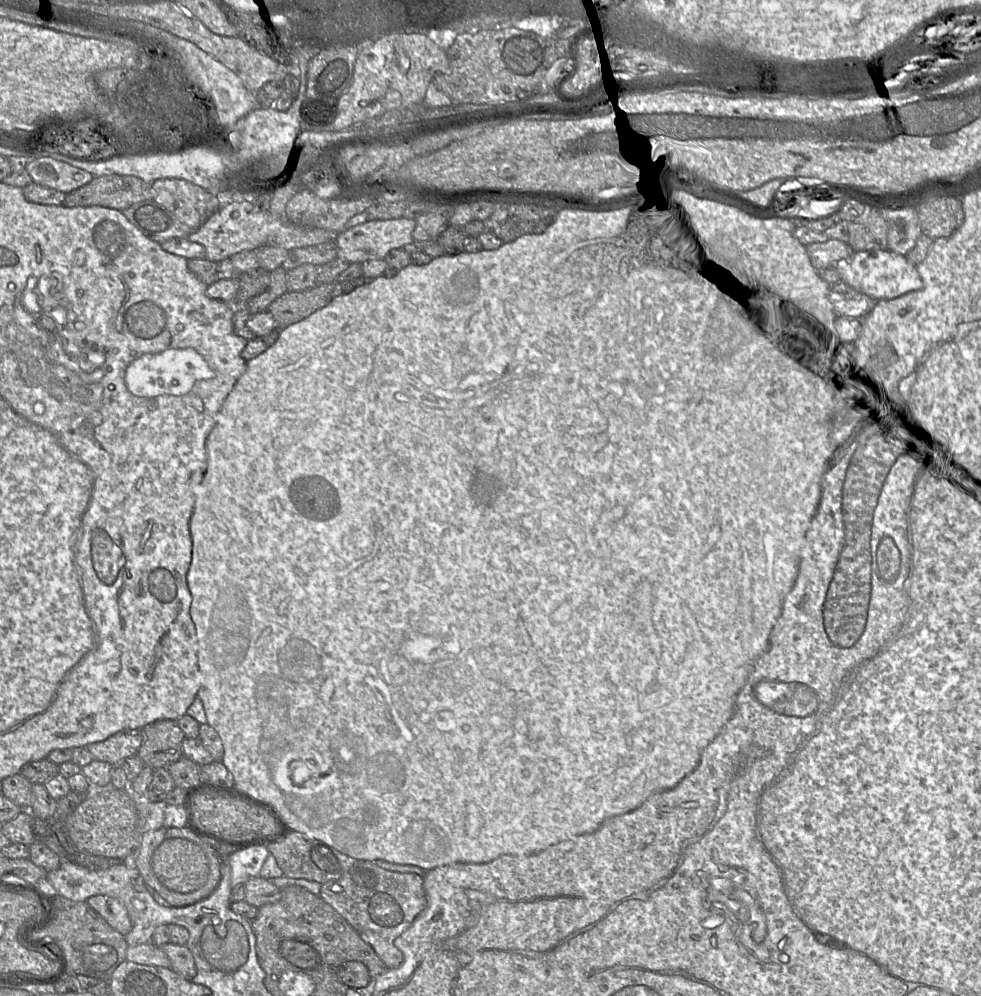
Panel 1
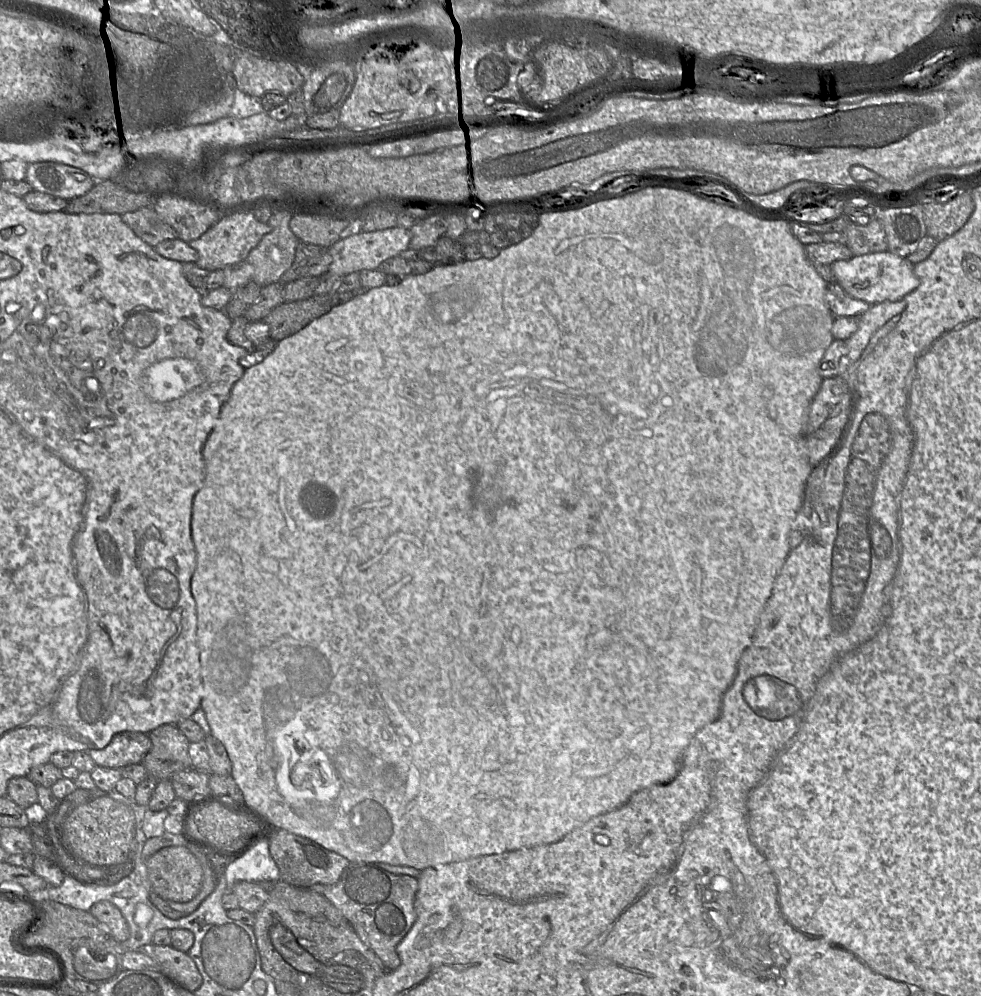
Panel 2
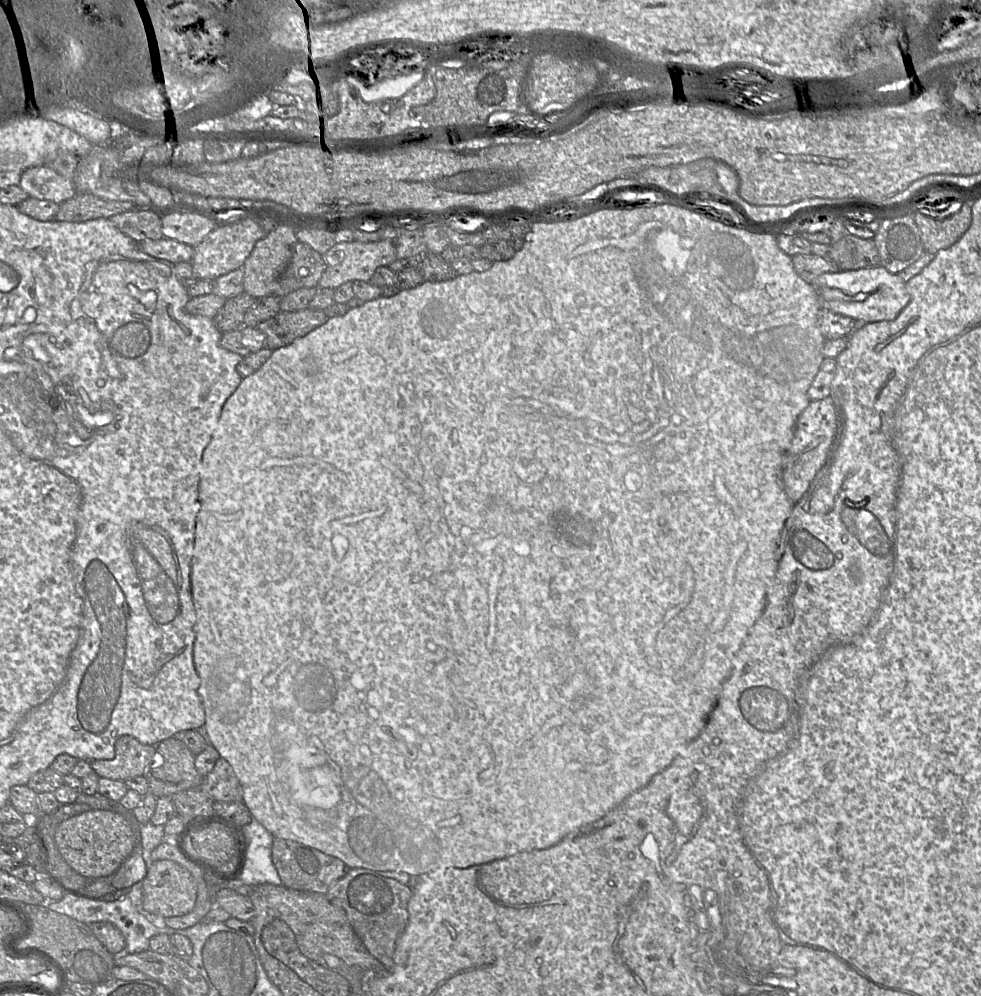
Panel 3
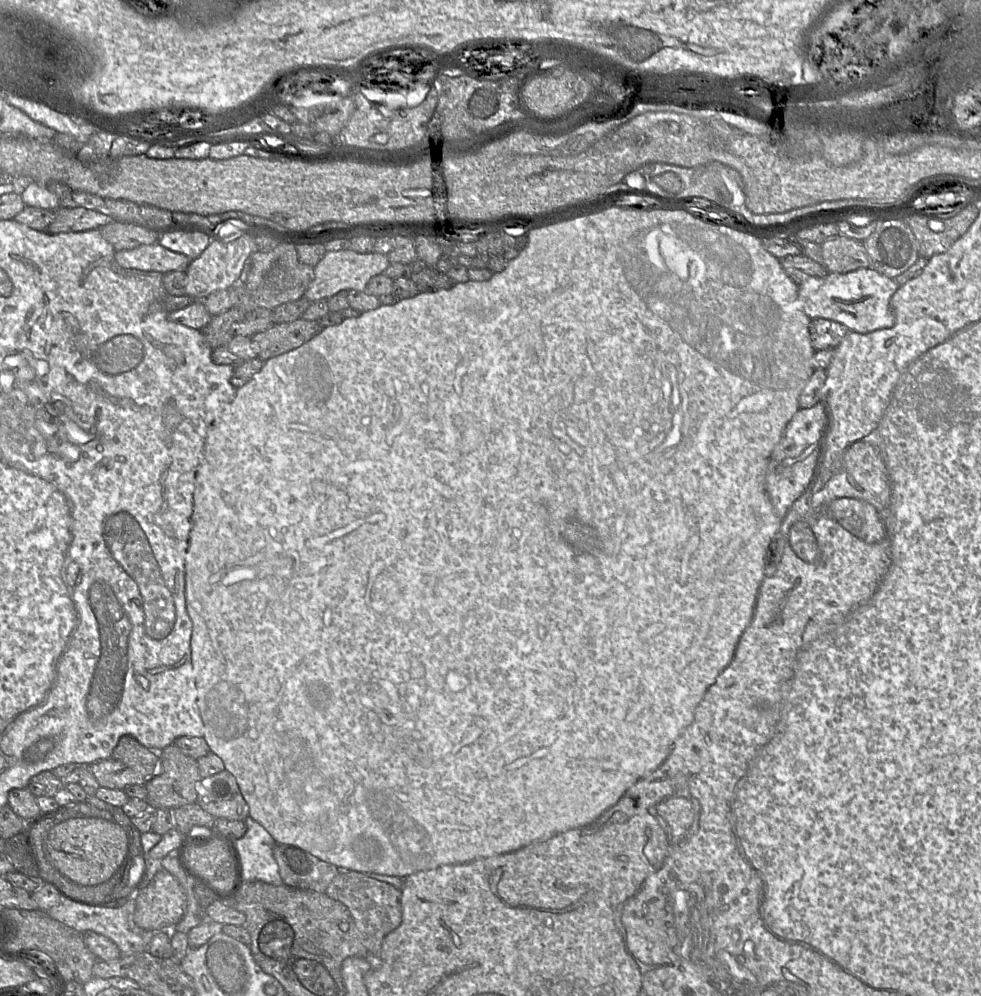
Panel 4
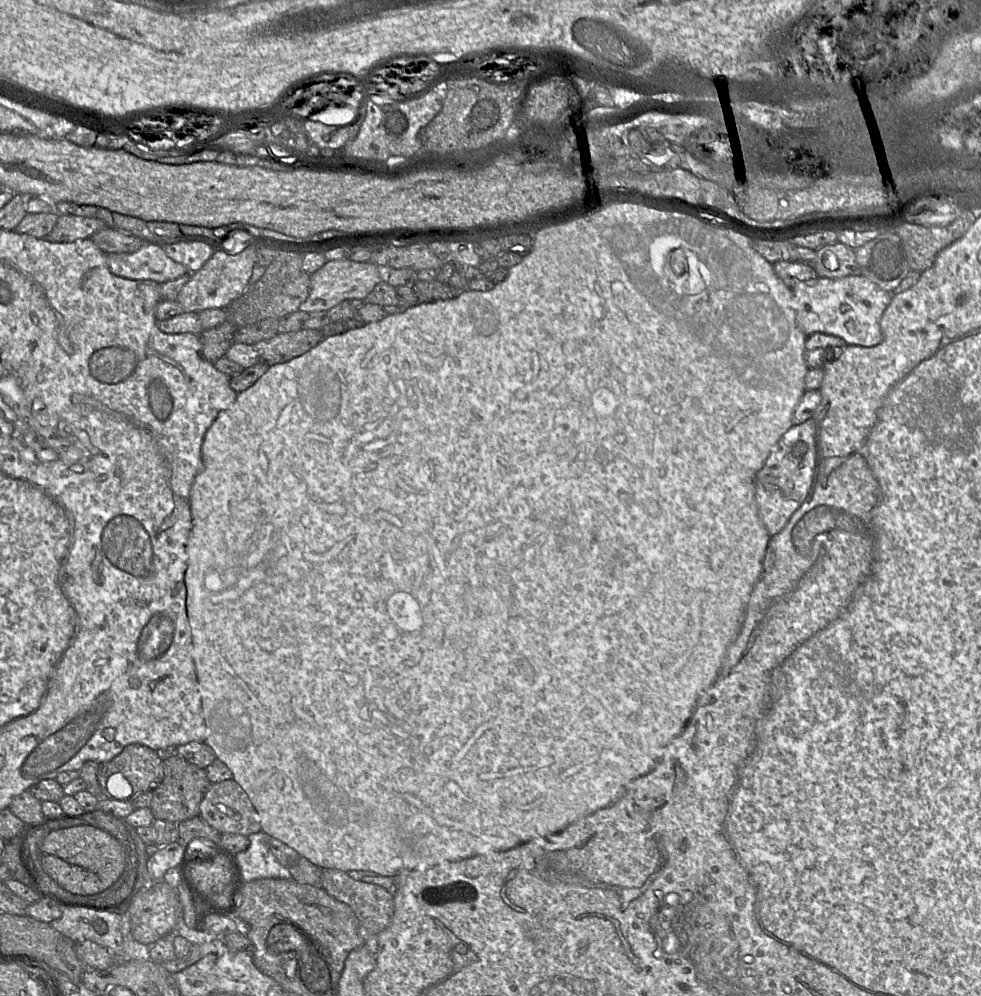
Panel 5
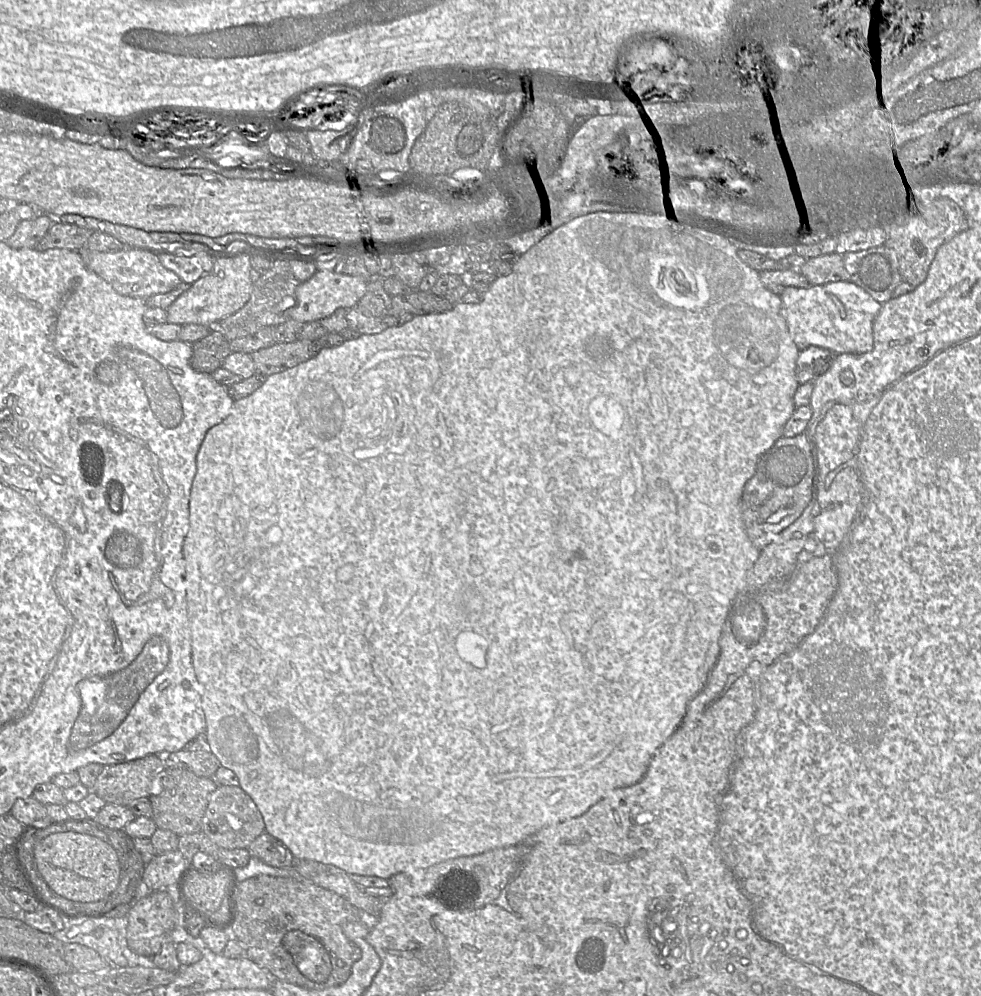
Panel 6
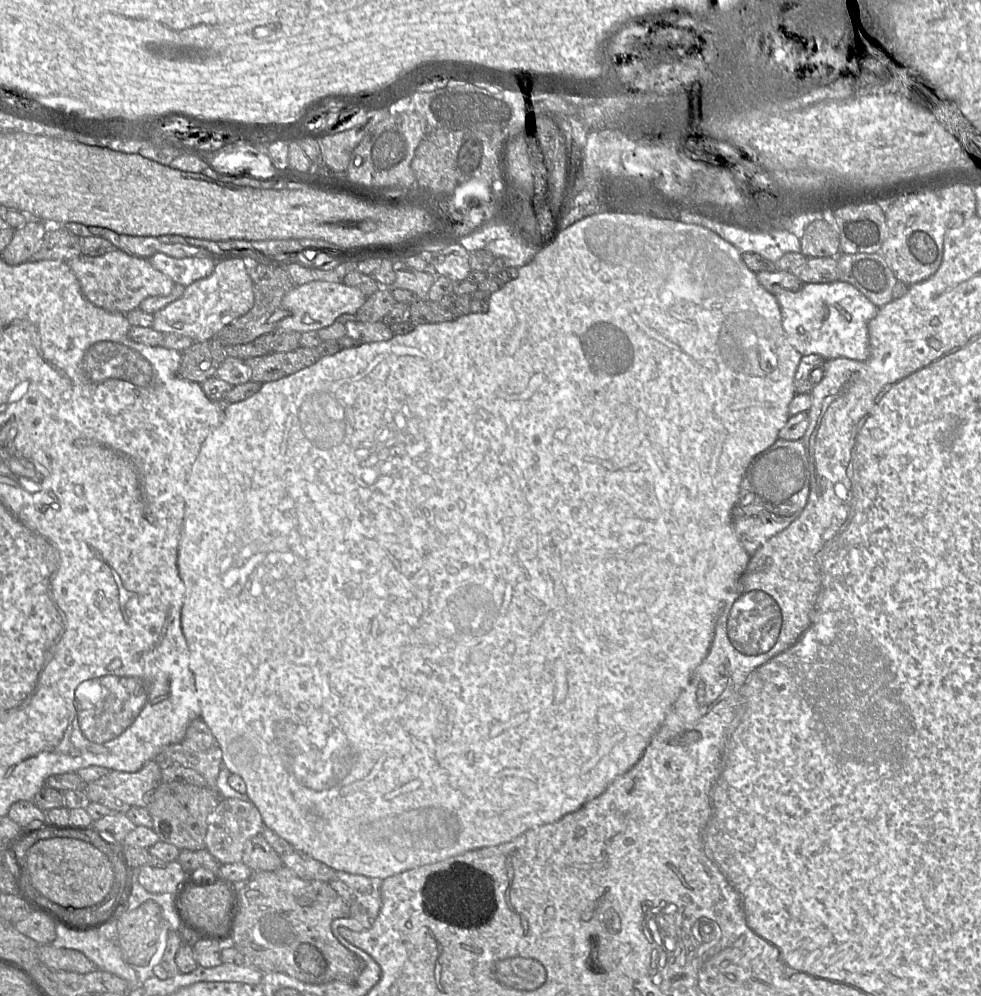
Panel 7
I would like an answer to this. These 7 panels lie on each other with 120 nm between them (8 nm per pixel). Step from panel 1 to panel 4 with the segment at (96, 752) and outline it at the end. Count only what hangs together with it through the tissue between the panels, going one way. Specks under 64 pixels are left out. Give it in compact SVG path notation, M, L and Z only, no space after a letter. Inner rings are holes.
M123 735L107 759L96 761L89 768L100 786L124 790L129 785L145 785L152 779L160 769L160 754L142 745L134 736Z

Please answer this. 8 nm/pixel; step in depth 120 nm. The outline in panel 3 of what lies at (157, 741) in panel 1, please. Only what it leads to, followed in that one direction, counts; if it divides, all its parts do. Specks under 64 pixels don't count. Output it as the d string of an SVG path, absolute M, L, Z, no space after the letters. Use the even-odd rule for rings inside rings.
M176 736L158 743L155 761L145 773L149 792L159 798L200 787L203 776L196 769L195 756Z

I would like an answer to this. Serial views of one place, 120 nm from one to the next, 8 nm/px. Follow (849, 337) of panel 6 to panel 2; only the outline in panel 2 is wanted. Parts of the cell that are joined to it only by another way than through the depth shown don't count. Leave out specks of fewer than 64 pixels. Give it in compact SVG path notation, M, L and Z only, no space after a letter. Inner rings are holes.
M889 250L852 256L831 264L831 270L843 290L851 297L865 301L870 305L885 301L897 301L912 292L919 285L914 273L914 265L906 257L898 256Z

